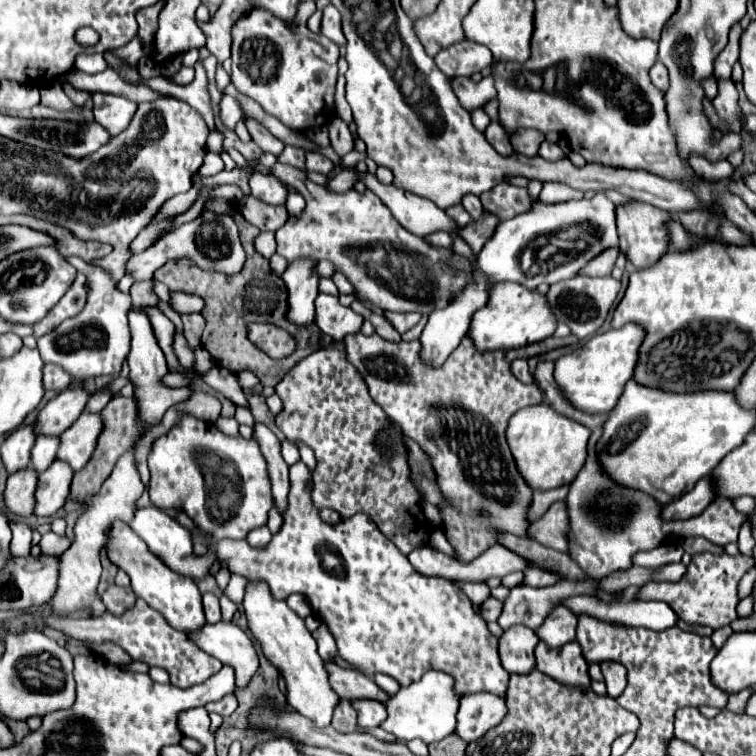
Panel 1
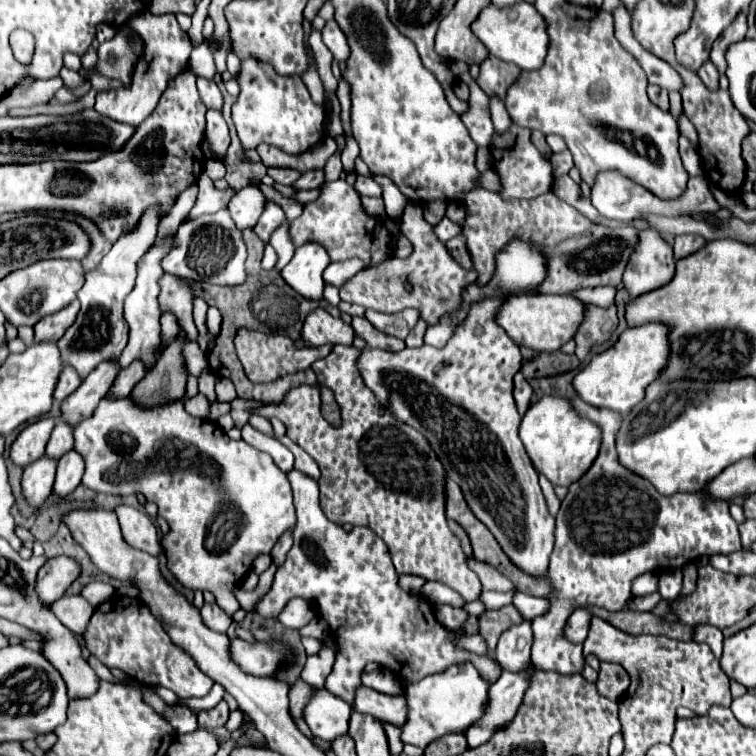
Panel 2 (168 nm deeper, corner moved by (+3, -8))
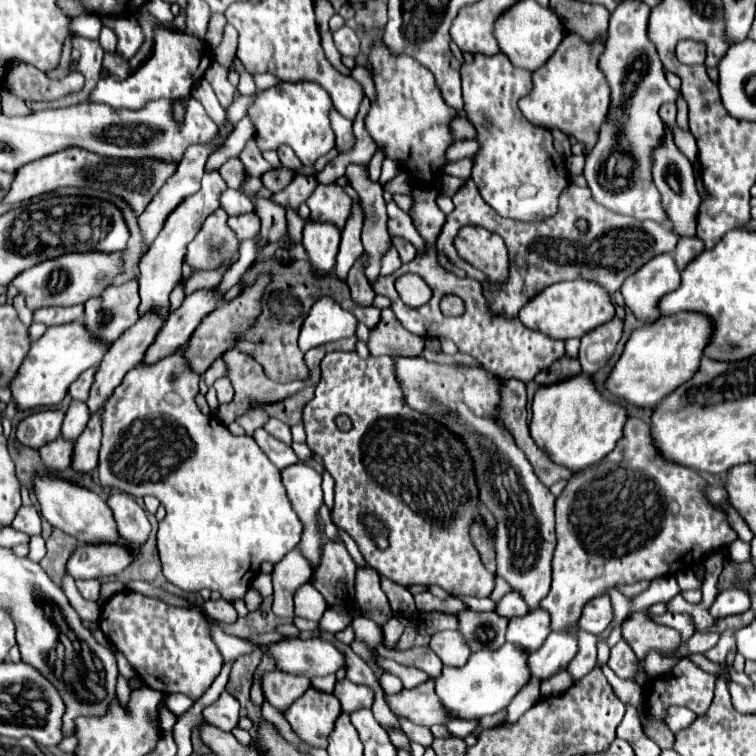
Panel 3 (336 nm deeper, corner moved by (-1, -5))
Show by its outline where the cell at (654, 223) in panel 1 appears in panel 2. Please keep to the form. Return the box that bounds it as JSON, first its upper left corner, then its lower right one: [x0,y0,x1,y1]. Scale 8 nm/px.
[624,229,674,297]

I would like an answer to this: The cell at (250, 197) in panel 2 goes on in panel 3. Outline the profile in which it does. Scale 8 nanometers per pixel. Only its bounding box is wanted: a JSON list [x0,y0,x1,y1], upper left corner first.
[228,212,260,240]

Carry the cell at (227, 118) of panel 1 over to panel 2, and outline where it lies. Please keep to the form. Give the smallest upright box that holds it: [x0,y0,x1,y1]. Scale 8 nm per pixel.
[232,57,328,155]

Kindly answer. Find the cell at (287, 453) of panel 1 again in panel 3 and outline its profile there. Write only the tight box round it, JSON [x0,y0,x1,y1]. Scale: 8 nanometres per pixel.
[254,428,299,470]

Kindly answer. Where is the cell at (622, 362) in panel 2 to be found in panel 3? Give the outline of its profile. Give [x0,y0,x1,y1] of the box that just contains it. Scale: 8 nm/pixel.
[606,312,712,406]

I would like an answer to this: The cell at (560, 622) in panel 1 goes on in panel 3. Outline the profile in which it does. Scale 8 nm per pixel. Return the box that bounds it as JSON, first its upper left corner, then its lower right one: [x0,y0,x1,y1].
[578,596,614,636]

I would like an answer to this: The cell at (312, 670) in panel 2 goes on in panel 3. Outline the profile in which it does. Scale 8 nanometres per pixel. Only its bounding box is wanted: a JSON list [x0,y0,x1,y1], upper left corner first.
[312,674,334,692]

